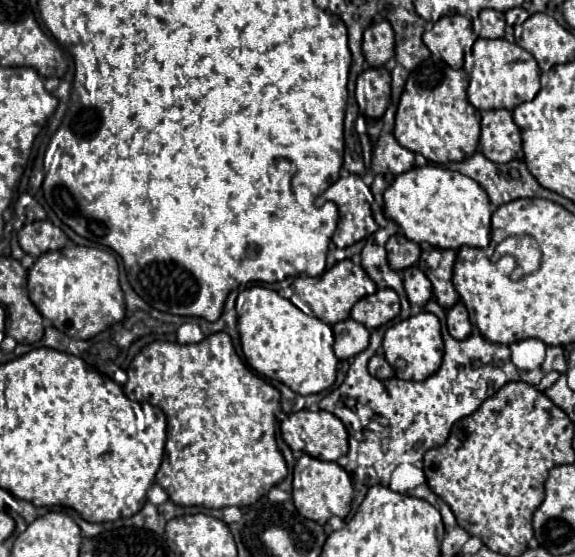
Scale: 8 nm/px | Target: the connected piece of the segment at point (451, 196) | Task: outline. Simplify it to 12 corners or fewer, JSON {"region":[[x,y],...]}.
{"region":[[437,165],[413,167],[383,198],[415,243],[487,247],[489,197]]}

